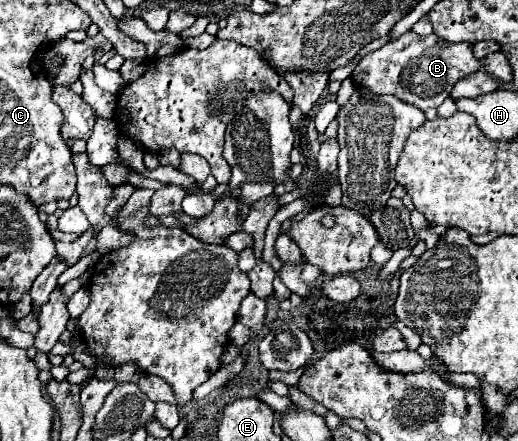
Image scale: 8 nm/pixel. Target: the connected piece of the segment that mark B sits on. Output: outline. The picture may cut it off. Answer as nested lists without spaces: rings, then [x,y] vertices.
[[[405,32],[401,38],[385,44],[383,48],[369,52],[353,72],[353,82],[375,94],[395,94],[407,104],[421,110],[437,108],[445,98],[451,96],[451,88],[471,72],[477,72],[481,62],[473,56],[471,44],[451,44],[439,36],[417,36]]]

